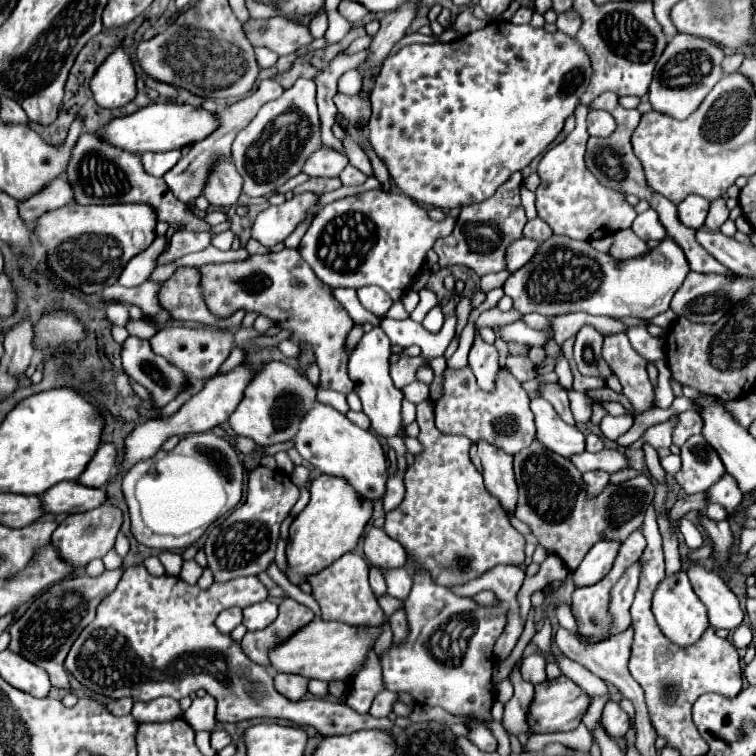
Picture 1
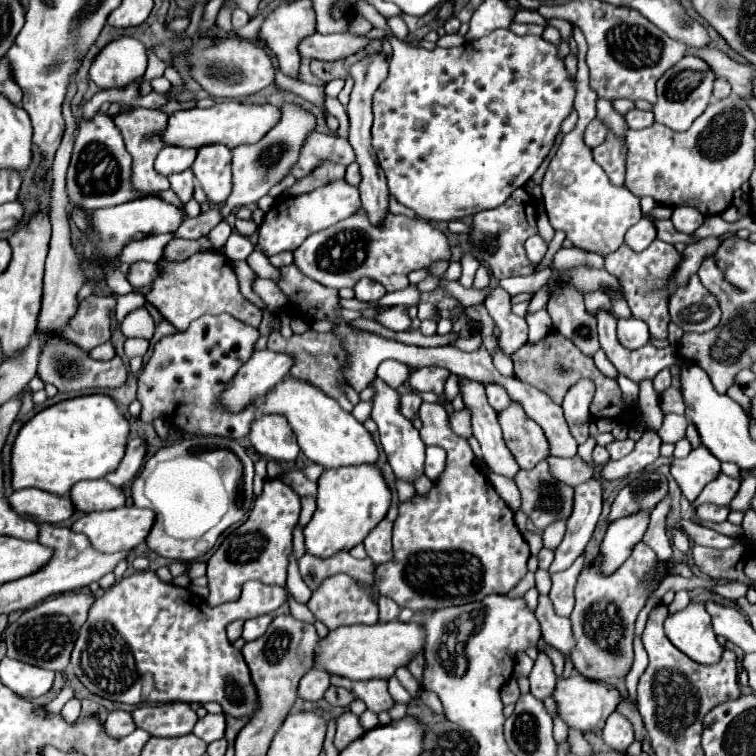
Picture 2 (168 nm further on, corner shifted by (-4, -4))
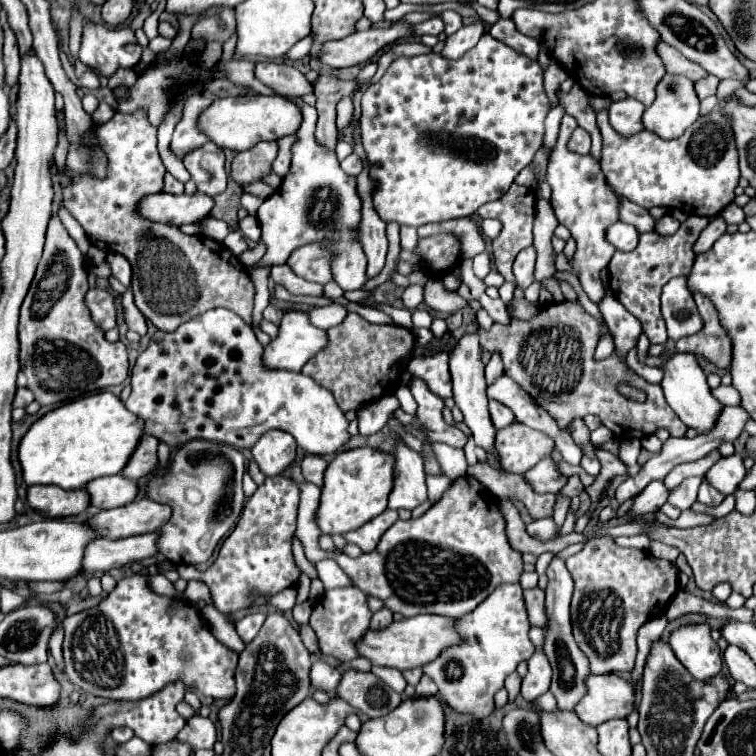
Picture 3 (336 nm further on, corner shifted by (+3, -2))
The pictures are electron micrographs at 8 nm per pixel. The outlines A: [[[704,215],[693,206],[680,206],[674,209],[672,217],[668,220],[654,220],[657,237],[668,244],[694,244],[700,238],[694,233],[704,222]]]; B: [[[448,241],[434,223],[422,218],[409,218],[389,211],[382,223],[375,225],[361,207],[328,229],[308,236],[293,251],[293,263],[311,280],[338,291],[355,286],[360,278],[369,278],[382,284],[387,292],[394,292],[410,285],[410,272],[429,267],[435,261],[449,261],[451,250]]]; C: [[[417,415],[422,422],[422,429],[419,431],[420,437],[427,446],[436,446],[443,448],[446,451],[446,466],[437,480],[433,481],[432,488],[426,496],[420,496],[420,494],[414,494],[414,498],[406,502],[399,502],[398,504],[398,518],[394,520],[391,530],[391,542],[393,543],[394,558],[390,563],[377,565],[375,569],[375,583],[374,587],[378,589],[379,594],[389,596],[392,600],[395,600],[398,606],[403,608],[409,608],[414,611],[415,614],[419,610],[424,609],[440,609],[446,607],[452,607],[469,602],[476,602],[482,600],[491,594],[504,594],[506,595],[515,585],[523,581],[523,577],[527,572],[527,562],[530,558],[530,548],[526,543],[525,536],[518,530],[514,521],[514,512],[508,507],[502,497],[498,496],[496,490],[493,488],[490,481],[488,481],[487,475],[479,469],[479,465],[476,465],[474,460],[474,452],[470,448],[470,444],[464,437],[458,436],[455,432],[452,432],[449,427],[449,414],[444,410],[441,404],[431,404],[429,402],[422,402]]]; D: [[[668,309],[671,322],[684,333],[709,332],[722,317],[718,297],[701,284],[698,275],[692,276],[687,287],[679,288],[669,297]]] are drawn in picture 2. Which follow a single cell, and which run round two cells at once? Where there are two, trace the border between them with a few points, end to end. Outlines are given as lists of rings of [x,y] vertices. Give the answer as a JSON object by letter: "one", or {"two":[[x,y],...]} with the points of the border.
{"A":{"two":[[671,219],[673,225],[679,231],[693,234]]},"B":"one","C":"one","D":"one"}

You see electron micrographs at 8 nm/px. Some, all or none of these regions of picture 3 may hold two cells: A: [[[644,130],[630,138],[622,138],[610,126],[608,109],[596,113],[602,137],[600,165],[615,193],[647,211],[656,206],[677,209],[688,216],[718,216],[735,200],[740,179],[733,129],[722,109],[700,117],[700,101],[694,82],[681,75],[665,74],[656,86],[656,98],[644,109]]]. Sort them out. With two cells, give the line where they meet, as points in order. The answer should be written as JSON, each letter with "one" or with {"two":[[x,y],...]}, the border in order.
{"A":{"two":[[699,116],[679,137],[672,139],[664,139],[647,129],[644,130]]}}

